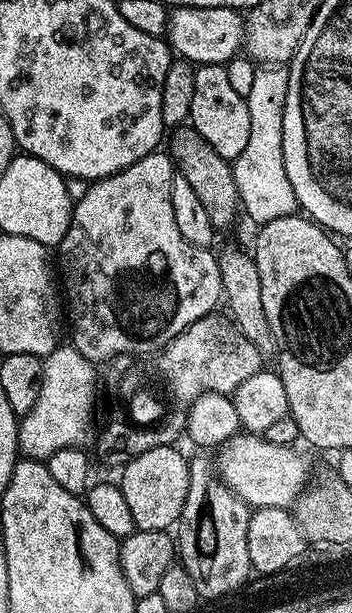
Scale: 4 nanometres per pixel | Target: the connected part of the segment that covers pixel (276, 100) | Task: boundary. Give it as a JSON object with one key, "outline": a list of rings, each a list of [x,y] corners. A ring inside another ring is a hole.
{"outline":[[[267,62],[257,66],[255,81],[247,99],[251,112],[251,137],[247,140],[247,148],[243,148],[243,152],[239,152],[239,156],[231,162],[240,209],[256,224],[279,220],[298,209],[295,188],[291,188],[291,180],[287,180],[281,147],[288,83],[288,65]]]}

